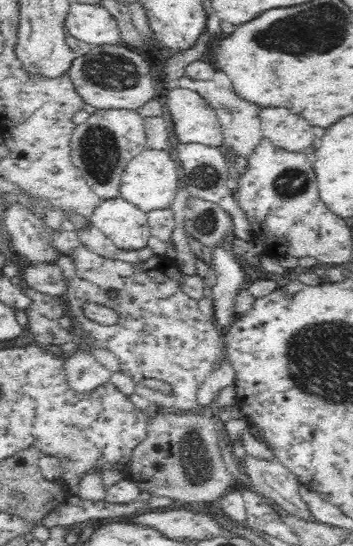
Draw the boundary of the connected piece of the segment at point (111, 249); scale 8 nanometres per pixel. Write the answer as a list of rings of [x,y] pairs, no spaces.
[[[86,228],[86,231],[78,230],[78,236],[81,242],[91,251],[94,251],[100,256],[111,258],[112,260],[141,263],[154,255],[154,251],[148,245],[136,250],[120,248],[118,245],[114,244],[114,241],[92,228]]]

